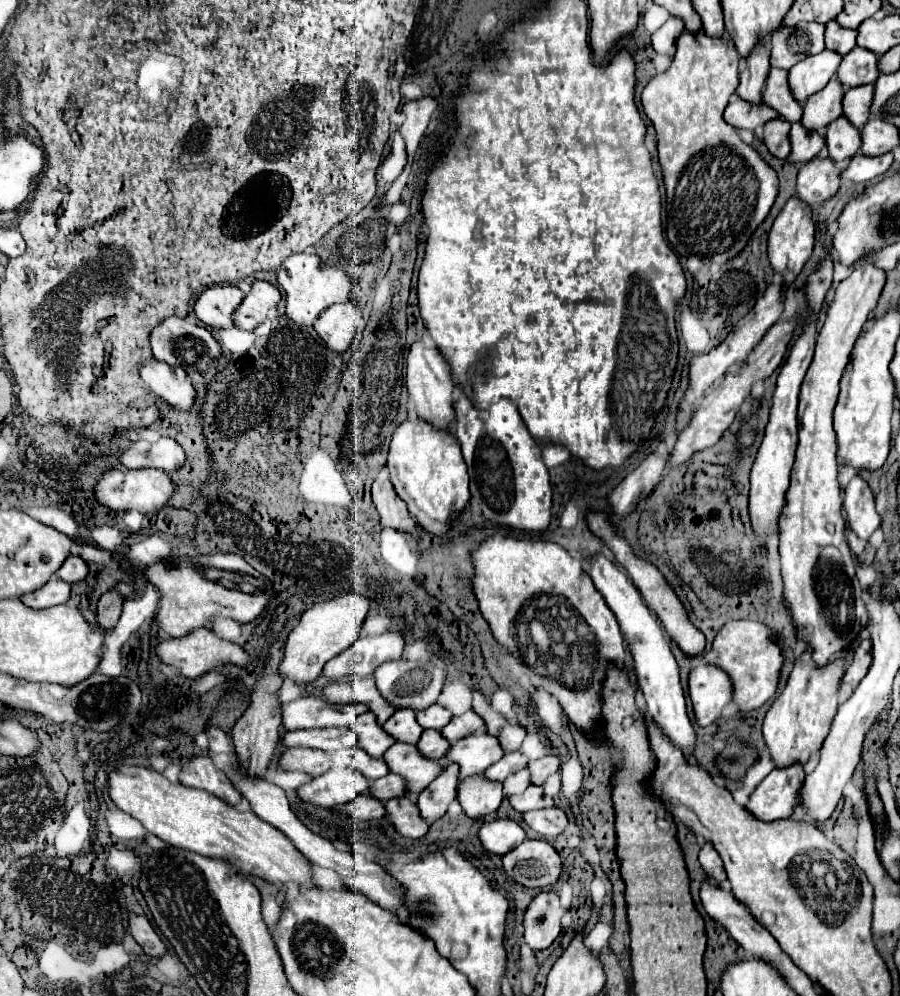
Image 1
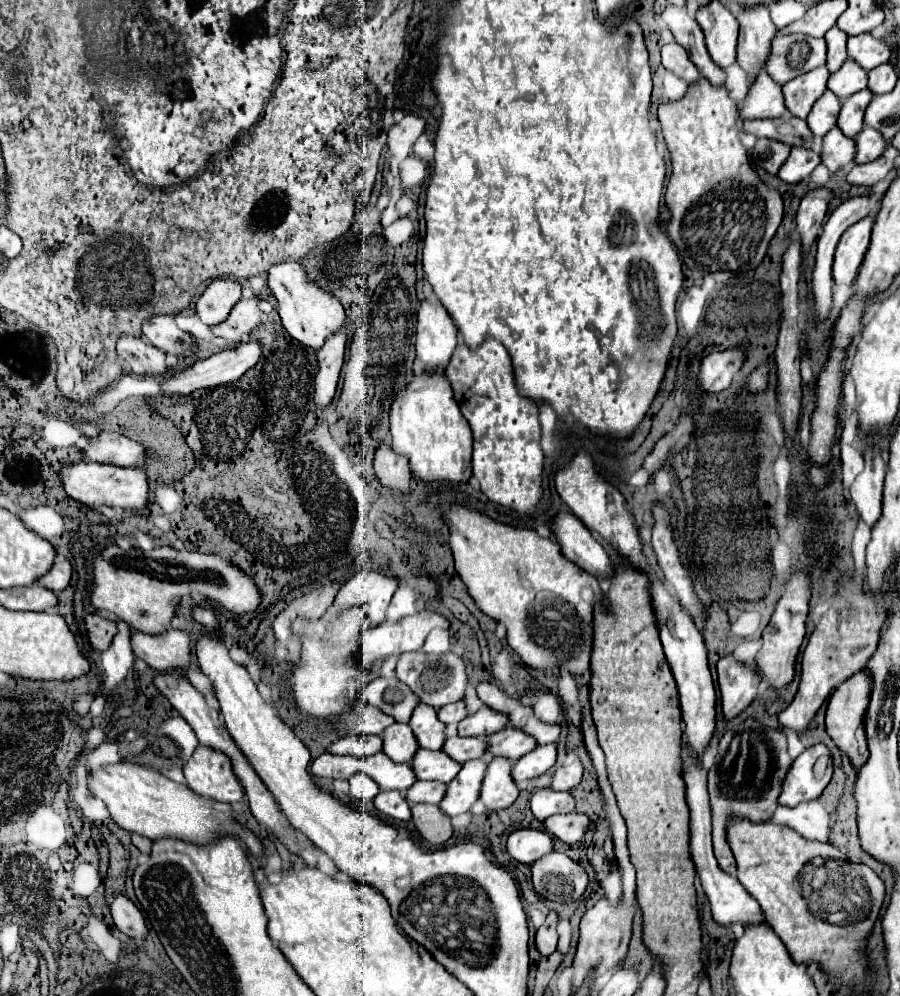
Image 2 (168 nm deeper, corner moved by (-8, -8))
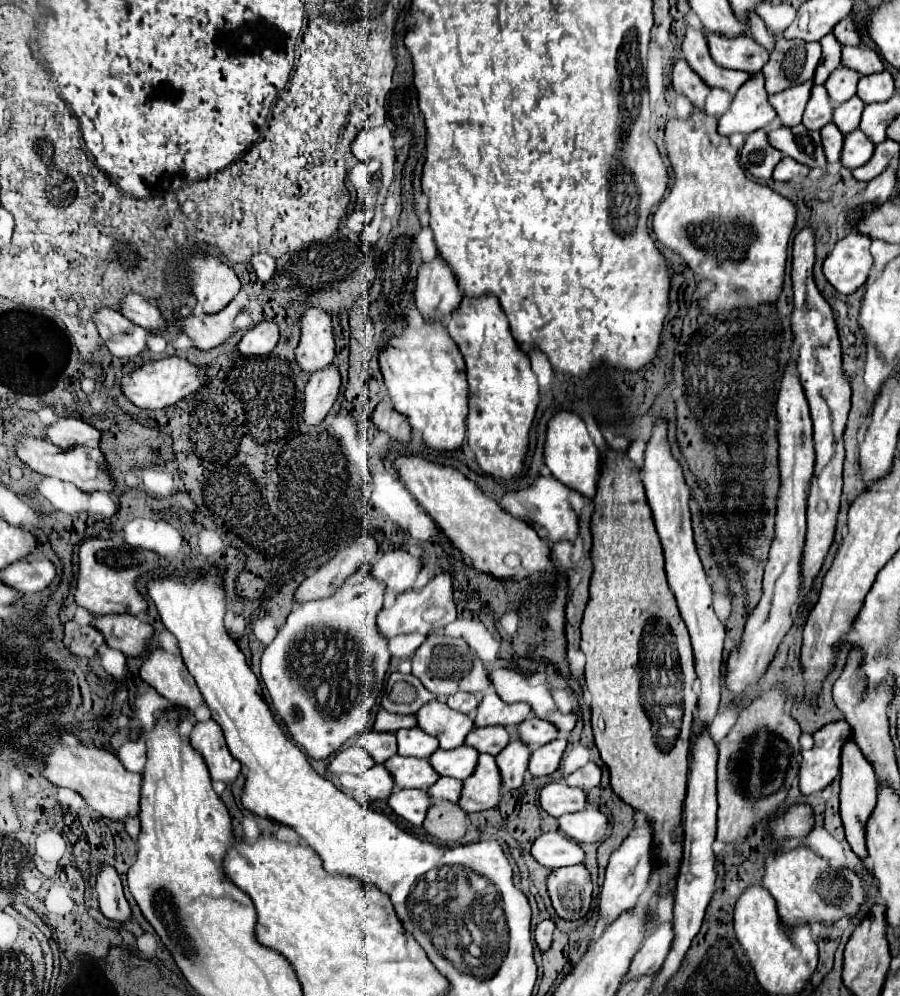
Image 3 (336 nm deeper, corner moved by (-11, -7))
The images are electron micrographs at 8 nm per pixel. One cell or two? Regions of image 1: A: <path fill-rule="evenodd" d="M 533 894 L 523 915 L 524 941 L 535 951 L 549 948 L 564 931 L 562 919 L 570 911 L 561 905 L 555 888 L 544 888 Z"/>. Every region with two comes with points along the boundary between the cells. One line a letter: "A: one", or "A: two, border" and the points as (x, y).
A: one

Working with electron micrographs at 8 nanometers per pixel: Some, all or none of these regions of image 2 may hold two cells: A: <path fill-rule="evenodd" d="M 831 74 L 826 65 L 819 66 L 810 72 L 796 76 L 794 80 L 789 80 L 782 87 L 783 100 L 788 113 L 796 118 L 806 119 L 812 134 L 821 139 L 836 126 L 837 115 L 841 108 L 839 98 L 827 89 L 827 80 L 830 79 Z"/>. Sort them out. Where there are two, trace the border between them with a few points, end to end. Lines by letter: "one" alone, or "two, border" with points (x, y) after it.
A: two, border (827, 90), (814, 102), (806, 118)

